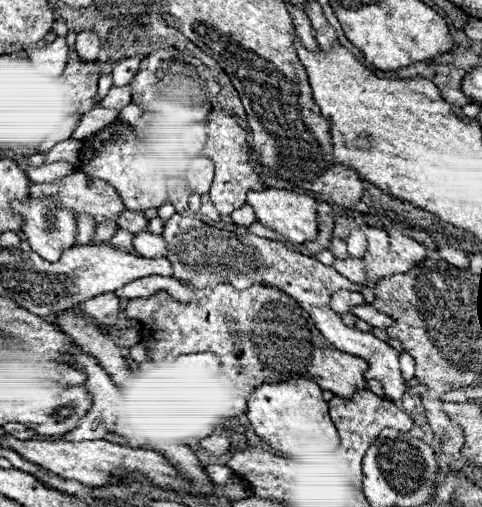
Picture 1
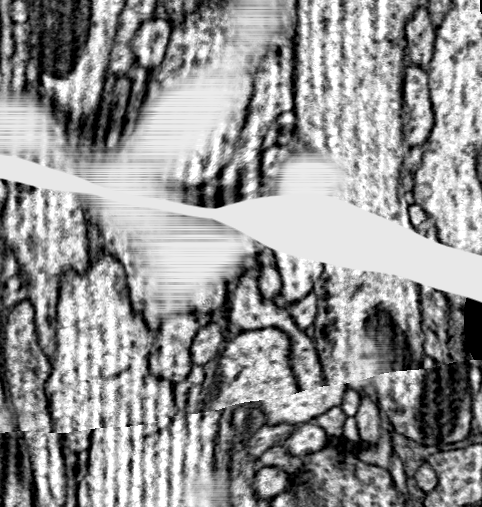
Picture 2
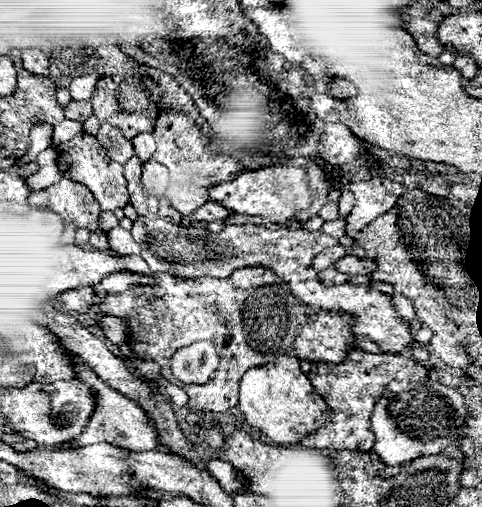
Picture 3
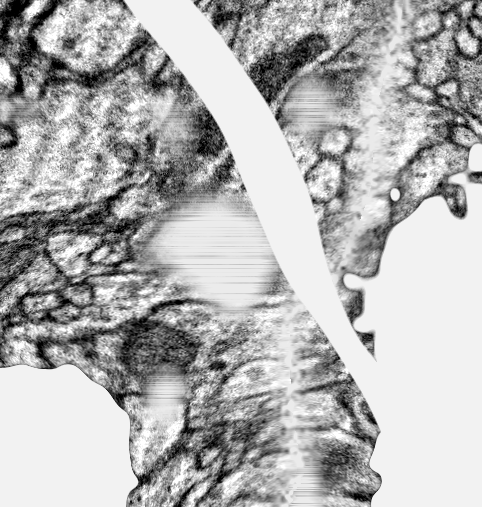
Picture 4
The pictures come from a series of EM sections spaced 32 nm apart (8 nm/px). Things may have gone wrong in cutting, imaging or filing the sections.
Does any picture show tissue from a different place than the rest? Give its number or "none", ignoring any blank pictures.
2

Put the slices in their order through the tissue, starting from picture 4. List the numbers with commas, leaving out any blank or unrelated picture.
4, 3, 1

